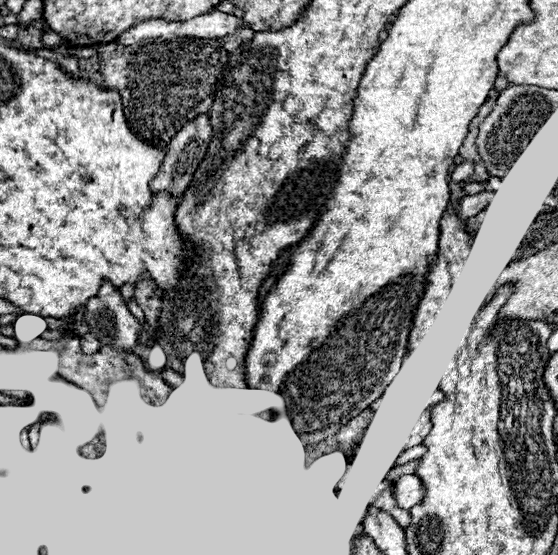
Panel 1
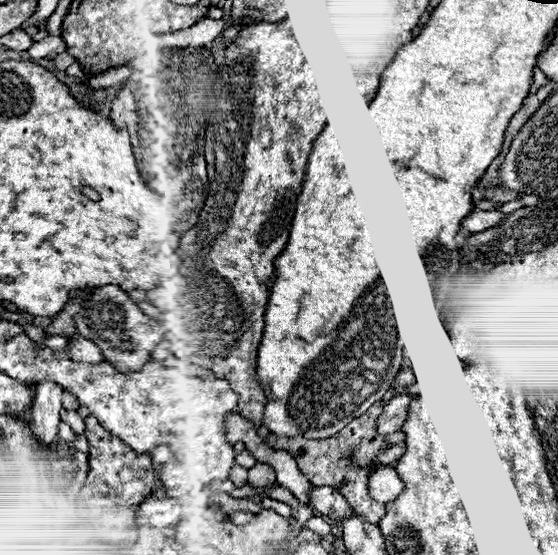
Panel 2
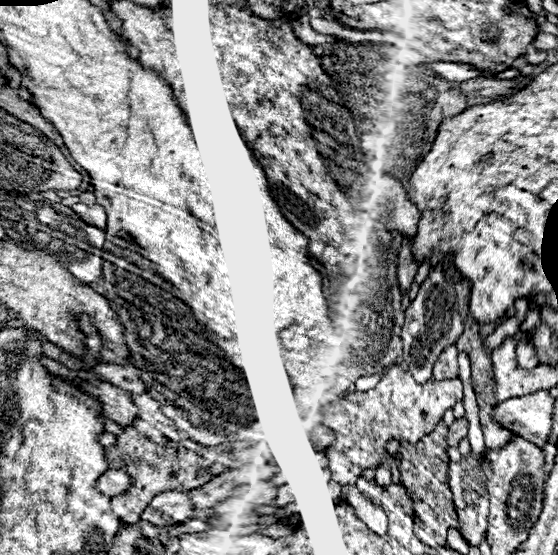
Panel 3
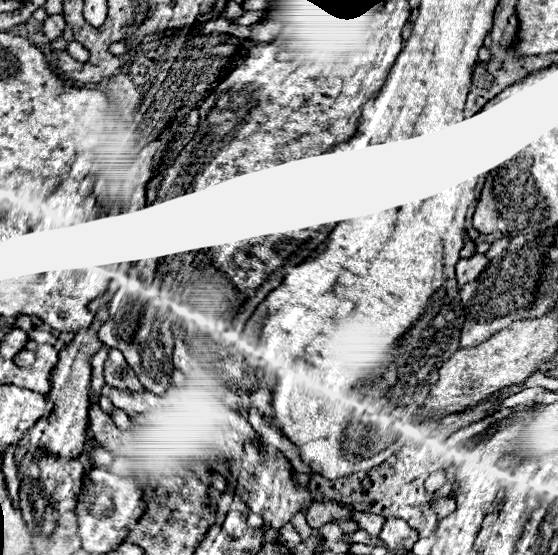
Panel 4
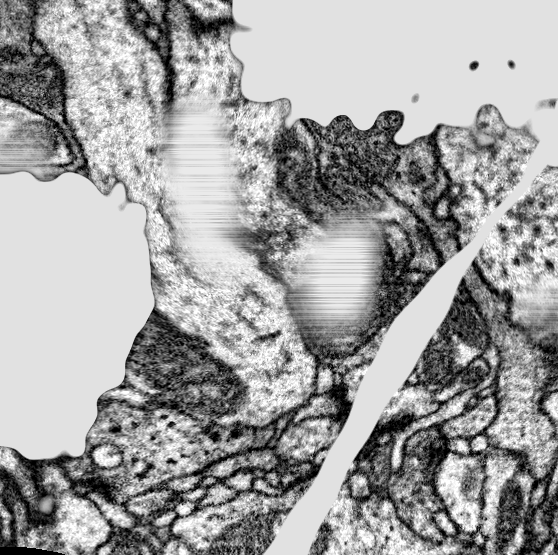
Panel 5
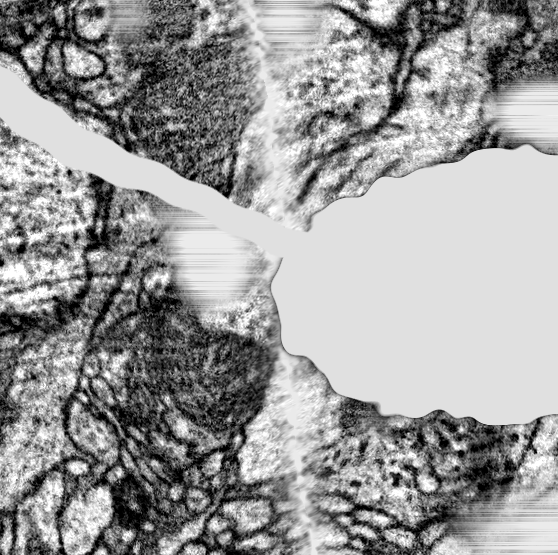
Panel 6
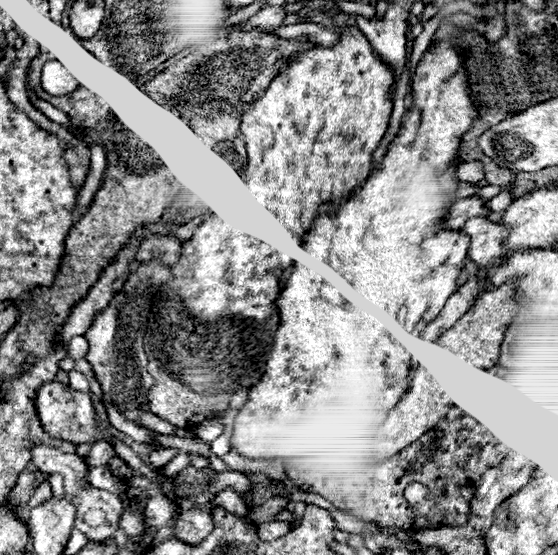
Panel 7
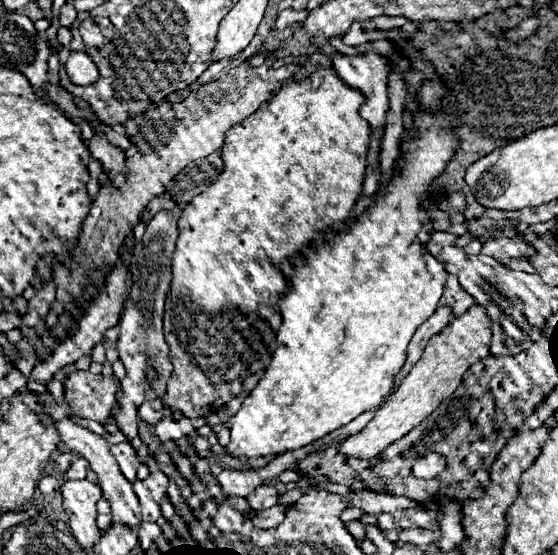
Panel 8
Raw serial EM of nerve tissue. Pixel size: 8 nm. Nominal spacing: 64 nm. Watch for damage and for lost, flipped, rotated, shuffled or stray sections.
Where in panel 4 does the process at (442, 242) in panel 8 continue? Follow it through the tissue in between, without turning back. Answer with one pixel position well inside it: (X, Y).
(467, 271)

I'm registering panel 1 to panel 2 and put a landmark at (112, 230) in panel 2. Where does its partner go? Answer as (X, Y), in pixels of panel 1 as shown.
(104, 209)

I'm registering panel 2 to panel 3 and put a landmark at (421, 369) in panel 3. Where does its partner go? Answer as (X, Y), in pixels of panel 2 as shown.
(124, 363)

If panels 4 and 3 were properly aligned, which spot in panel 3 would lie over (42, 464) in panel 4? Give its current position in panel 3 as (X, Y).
(515, 468)

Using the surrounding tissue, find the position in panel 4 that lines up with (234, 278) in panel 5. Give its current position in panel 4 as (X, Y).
(319, 296)

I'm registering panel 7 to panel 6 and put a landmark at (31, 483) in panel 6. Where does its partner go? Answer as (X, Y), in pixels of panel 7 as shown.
(2, 481)

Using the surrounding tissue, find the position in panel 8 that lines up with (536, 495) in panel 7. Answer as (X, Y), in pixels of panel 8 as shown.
(557, 465)

